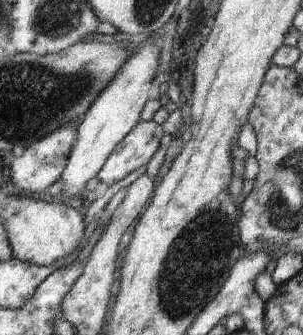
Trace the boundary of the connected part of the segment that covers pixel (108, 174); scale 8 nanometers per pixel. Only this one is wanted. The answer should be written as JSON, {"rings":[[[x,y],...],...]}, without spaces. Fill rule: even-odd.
{"rings":[[[139,121],[137,126],[121,141],[108,156],[98,172],[98,179],[110,187],[133,170],[146,166],[160,145],[165,134],[162,125],[152,121]]]}

